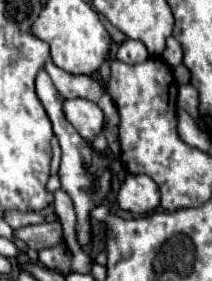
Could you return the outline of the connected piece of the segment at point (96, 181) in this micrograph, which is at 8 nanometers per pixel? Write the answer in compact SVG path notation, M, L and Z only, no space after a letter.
M40 70L36 76L36 94L40 98L40 102L44 104L48 118L52 122L54 134L60 140L60 148L62 148L62 164L60 164L60 182L62 188L72 196L74 200L74 208L76 208L76 216L78 216L78 224L76 224L76 232L78 232L78 242L82 244L82 248L86 252L90 252L92 248L92 232L90 232L90 210L106 198L106 194L110 192L110 182L112 182L112 172L108 170L108 158L106 156L98 156L92 146L80 138L80 134L74 130L74 126L68 122L62 104L64 98L58 94L58 90L54 90L54 84L50 82L50 76Z

